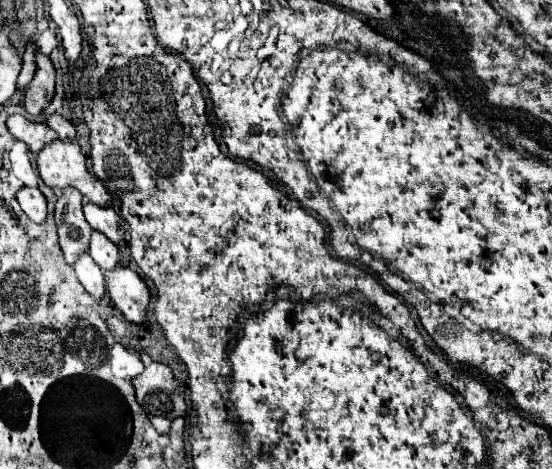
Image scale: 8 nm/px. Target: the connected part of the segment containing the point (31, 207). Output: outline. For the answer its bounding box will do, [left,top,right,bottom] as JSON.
[18,188,46,224]

